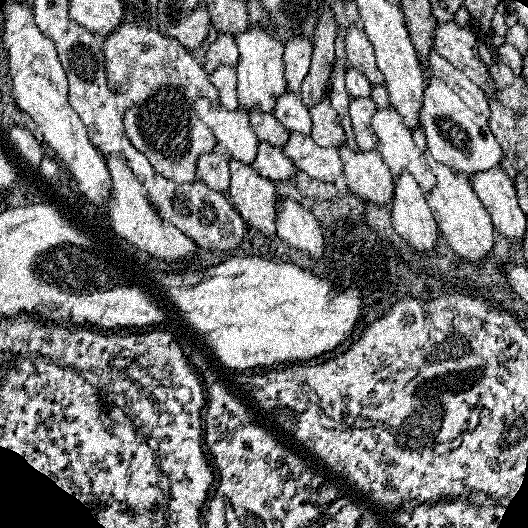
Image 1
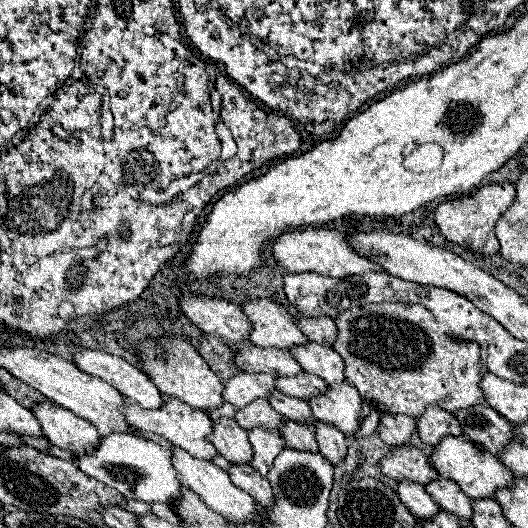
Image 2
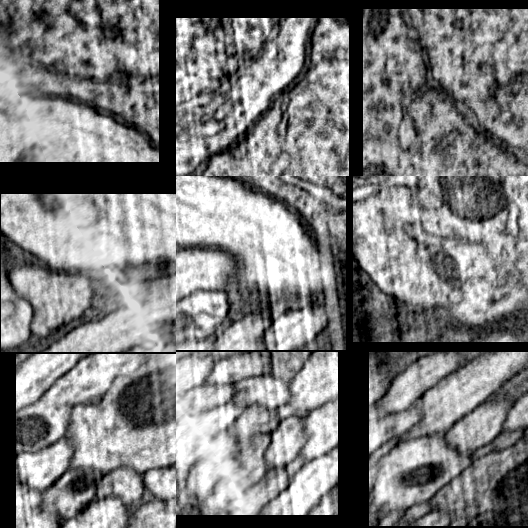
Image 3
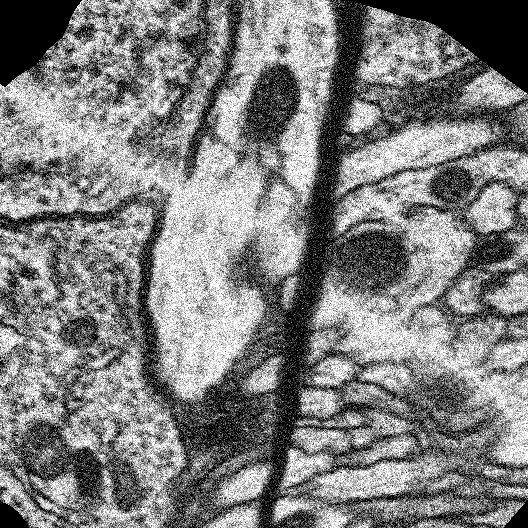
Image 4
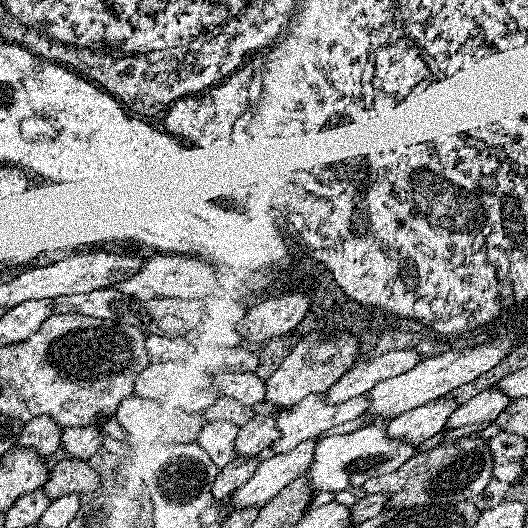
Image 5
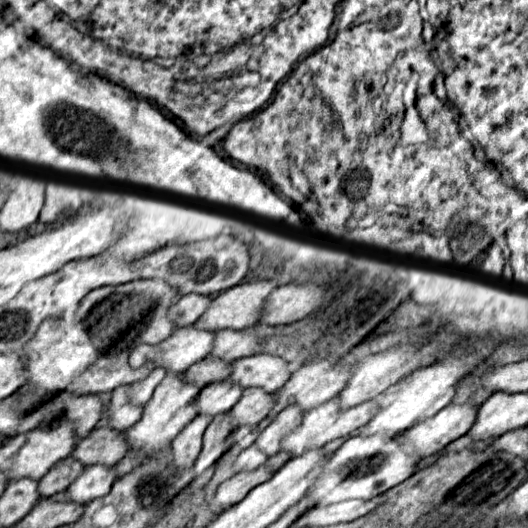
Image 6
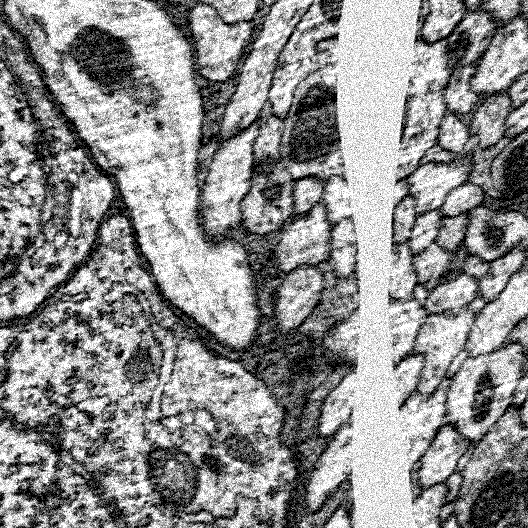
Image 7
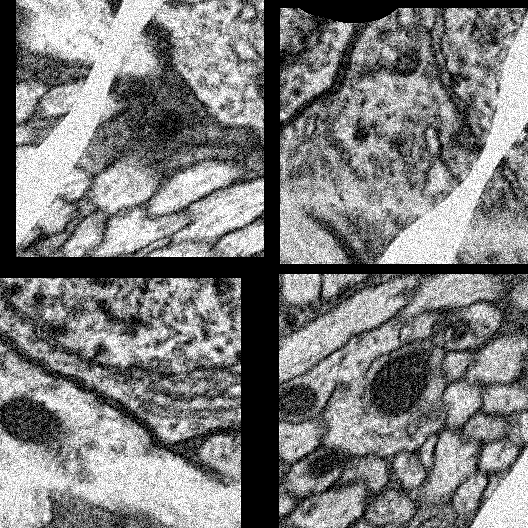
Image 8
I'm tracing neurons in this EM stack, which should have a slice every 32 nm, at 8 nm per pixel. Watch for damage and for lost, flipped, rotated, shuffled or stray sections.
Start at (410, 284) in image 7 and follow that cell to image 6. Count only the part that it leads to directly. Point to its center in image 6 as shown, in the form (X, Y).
(272, 373)

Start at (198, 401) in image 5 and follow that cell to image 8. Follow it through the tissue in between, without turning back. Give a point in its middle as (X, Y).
(496, 457)

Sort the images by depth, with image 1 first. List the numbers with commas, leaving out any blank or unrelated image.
1, 6, 4, 8, 7, 3, 2, 5

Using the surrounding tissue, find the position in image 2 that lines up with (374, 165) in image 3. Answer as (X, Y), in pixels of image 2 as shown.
(141, 151)

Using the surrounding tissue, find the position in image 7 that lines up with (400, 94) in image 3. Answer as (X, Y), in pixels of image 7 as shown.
(59, 400)

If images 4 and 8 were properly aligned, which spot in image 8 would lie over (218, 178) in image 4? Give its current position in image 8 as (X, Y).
(123, 446)

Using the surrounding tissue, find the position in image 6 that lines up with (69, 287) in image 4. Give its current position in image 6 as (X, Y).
(334, 136)

